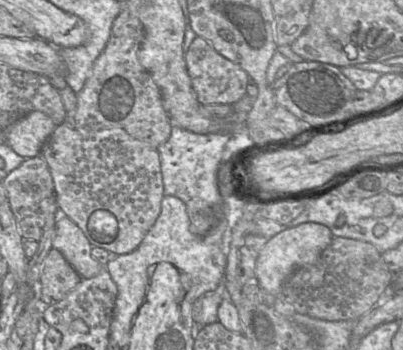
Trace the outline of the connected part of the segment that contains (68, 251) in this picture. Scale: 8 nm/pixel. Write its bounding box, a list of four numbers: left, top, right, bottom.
[52,214,104,279]

